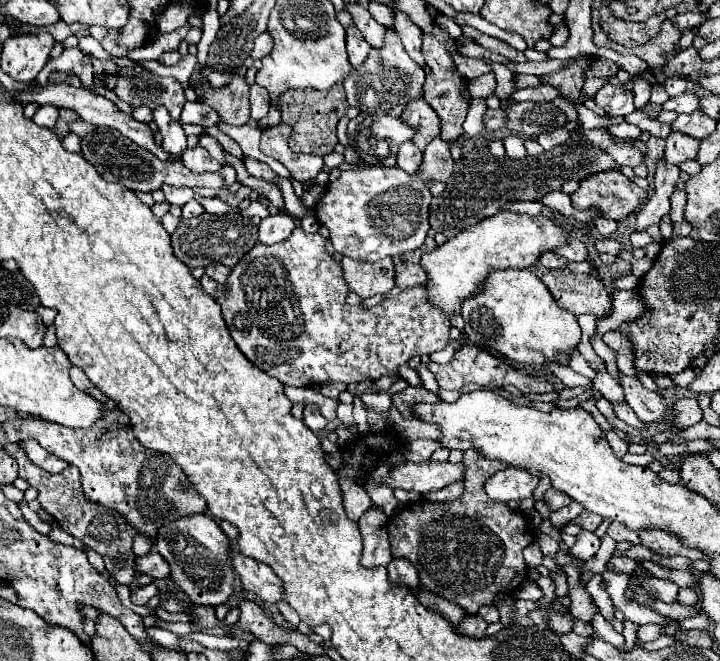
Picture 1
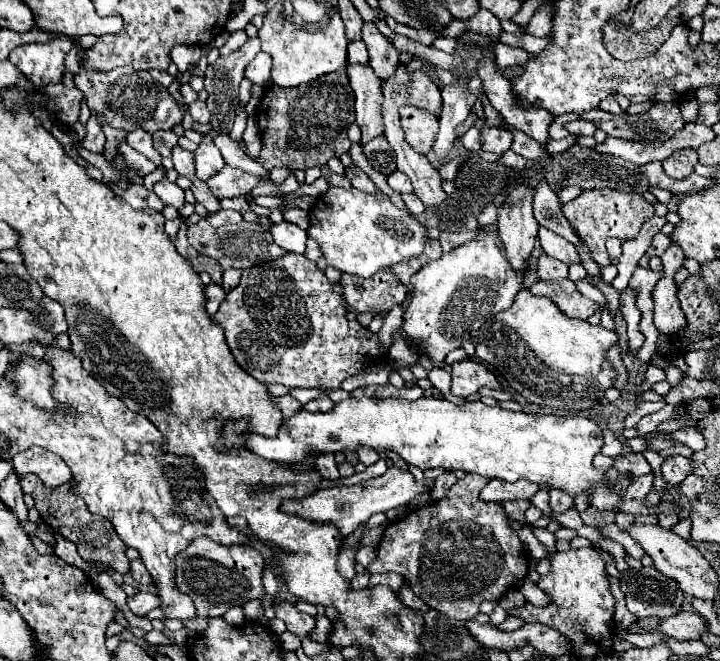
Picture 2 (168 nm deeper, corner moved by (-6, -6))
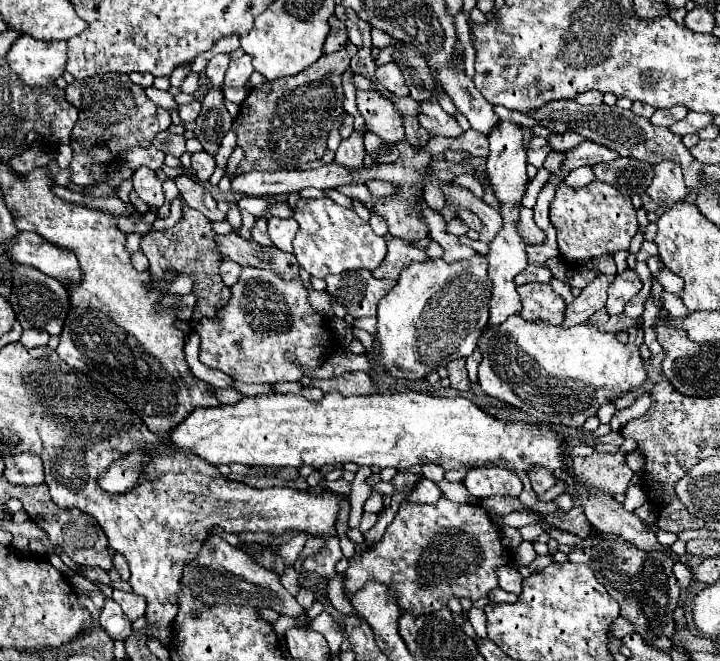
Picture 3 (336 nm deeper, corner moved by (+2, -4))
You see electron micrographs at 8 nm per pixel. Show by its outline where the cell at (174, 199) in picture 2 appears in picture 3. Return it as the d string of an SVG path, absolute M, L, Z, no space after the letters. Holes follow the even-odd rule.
M140 166L132 174L132 186L136 196L146 202L152 208L160 208L164 204L164 192L162 192L162 182L156 178L156 172Z

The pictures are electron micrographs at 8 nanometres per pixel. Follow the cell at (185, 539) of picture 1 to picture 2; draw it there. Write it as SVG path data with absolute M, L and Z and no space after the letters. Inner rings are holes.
M200 536L194 542L190 542L184 548L184 552L176 554L174 566L176 566L174 572L176 588L194 600L200 618L222 616L232 606L242 606L244 602L262 596L264 558L252 546L242 544L224 546L212 538Z

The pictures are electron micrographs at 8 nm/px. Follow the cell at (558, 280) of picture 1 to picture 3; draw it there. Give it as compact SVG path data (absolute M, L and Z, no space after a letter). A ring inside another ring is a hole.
M532 282L518 286L518 294L522 300L520 316L524 316L524 320L554 324L554 326L558 326L564 320L566 302L548 284Z

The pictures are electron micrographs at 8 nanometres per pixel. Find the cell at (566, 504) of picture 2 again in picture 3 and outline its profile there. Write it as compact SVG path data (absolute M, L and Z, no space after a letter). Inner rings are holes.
M532 468L532 472L528 472L528 478L532 482L532 490L538 496L556 484L556 476L552 472L544 472L544 468Z

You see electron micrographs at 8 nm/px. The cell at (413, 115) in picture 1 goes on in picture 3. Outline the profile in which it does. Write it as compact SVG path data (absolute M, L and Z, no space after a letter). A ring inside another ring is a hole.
M358 90L356 106L370 132L378 134L388 144L396 144L404 140L402 116L394 110L394 104L390 100L386 100L384 96L378 96L372 90L366 90L366 92Z

